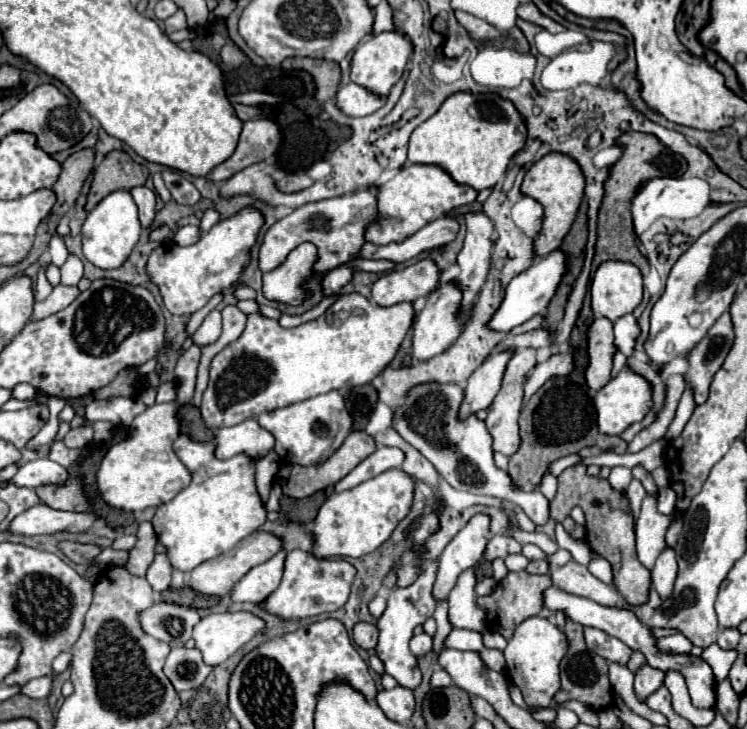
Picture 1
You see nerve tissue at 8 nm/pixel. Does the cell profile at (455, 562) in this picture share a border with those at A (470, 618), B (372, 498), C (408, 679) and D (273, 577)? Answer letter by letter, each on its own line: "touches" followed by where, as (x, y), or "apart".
A: touches (457, 580)
B: apart
C: touches (433, 583)
D: apart

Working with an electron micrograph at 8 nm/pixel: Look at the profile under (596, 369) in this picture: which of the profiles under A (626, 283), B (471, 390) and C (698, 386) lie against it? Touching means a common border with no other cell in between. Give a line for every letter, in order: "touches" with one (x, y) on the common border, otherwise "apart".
A: touches (603, 317)
B: apart
C: apart

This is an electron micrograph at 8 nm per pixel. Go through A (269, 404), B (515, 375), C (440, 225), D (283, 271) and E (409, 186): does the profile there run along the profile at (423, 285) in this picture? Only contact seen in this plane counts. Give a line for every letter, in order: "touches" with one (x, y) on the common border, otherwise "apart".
A: touches (389, 305)
B: apart
C: touches (406, 263)
D: apart
E: apart

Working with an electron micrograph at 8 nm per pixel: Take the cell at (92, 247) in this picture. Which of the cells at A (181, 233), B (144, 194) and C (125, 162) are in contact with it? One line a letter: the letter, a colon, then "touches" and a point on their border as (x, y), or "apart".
A: apart
B: touches (136, 209)
C: touches (105, 197)

